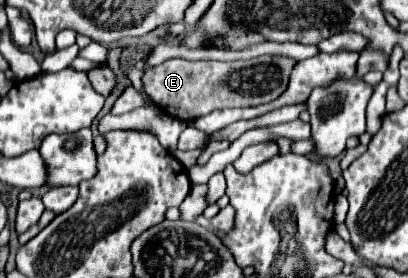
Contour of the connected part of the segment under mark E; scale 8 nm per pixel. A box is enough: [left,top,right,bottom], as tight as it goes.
[142,56,296,120]

